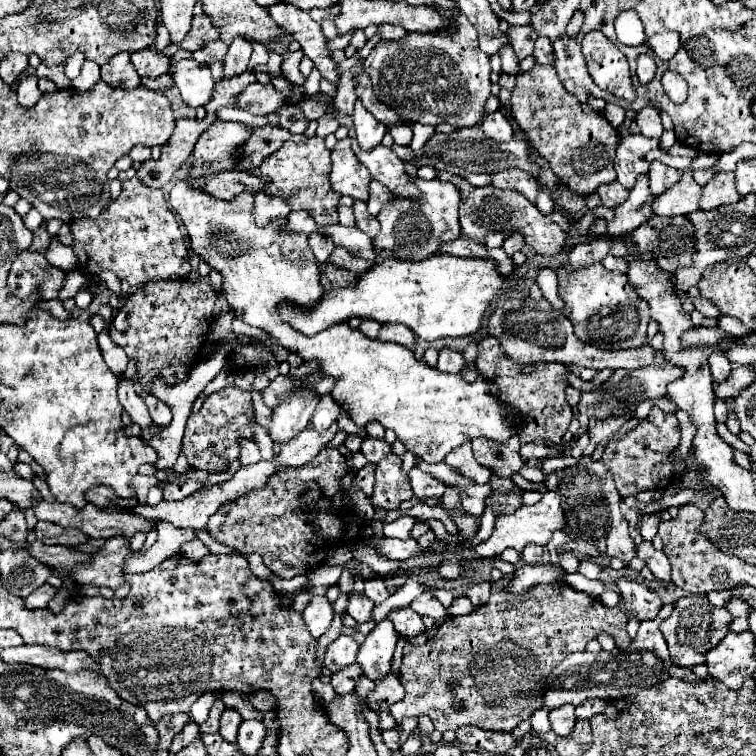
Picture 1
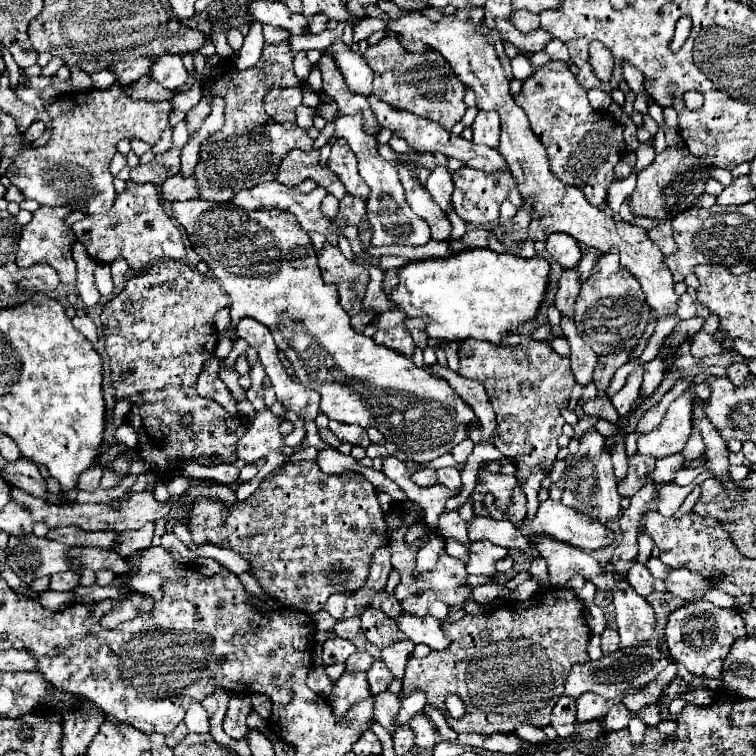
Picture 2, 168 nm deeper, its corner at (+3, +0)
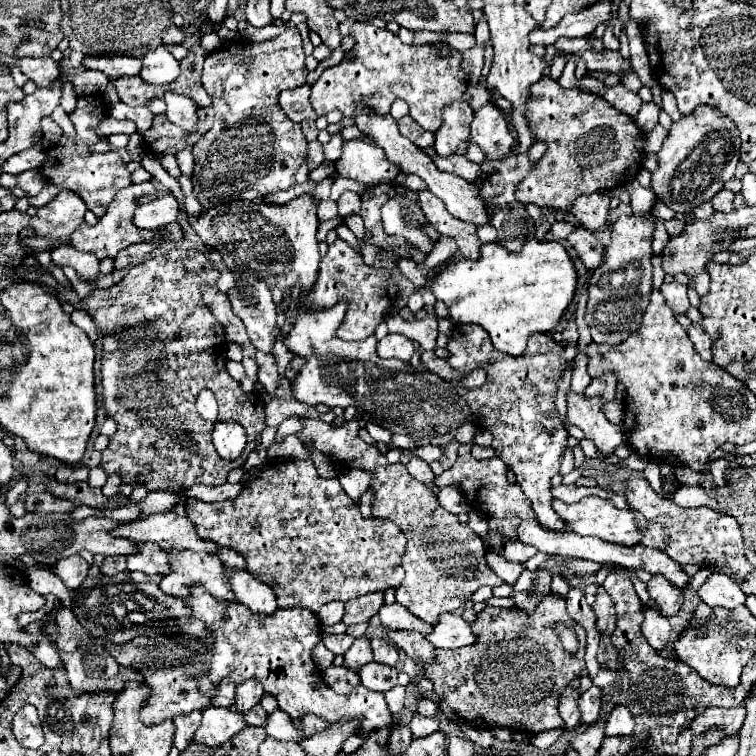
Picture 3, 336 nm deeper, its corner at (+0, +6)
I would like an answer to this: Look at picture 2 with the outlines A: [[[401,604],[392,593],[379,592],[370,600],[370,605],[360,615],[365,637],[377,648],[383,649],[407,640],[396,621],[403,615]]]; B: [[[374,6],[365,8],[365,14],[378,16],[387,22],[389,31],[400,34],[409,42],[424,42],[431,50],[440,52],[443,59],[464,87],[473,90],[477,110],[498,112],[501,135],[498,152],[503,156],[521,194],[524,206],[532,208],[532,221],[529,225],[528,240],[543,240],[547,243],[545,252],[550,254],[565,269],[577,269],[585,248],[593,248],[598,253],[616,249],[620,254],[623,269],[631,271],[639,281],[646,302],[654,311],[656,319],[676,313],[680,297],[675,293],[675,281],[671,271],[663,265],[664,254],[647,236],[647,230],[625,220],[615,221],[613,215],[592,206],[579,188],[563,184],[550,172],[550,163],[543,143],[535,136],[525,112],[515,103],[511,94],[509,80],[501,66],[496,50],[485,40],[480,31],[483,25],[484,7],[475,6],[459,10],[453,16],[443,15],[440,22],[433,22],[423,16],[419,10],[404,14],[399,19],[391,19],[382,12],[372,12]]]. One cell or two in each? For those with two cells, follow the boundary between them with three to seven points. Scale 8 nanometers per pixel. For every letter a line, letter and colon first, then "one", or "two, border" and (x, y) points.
A: two, border (369, 605), (377, 608), (395, 621)
B: two, border (546, 240), (554, 232), (563, 232), (574, 237), (584, 248)

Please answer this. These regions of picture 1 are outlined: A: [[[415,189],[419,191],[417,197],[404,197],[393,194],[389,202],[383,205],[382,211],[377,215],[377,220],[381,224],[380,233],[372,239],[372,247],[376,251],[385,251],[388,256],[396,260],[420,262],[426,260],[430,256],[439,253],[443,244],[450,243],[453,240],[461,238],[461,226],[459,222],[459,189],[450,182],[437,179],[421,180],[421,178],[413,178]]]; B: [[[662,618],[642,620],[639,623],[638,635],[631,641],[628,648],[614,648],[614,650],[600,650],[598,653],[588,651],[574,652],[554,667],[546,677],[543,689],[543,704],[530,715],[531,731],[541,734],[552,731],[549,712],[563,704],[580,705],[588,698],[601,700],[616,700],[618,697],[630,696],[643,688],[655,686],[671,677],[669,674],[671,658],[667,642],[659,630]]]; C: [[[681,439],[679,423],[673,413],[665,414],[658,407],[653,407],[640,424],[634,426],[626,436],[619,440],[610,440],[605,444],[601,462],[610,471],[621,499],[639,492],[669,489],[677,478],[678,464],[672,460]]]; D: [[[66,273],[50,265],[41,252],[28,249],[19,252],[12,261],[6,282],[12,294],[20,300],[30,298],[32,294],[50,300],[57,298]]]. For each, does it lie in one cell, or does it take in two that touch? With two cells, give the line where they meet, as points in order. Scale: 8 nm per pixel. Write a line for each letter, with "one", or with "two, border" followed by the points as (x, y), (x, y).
A: one
B: one
C: one
D: one

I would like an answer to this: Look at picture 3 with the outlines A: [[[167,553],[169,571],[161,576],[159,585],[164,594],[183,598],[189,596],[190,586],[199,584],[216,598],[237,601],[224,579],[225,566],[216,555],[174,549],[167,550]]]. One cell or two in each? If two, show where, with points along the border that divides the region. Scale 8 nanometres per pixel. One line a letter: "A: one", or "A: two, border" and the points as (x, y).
A: one

